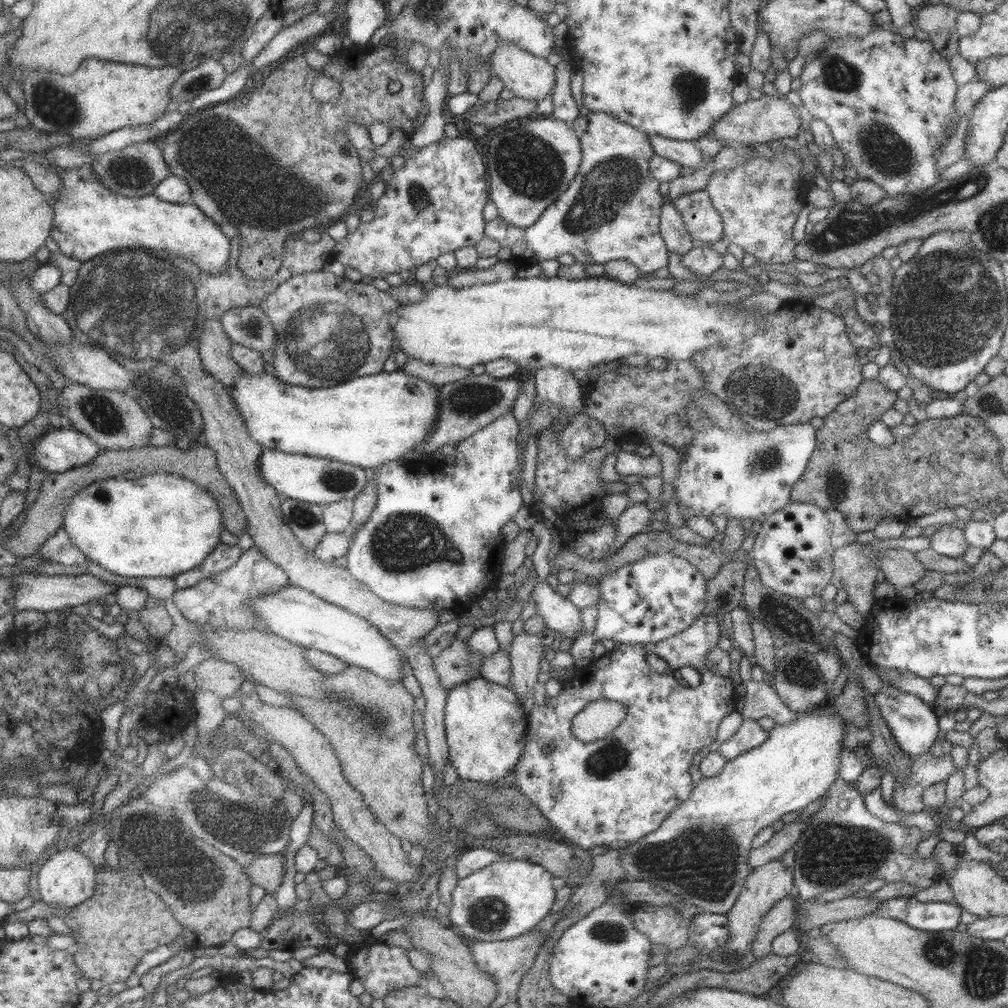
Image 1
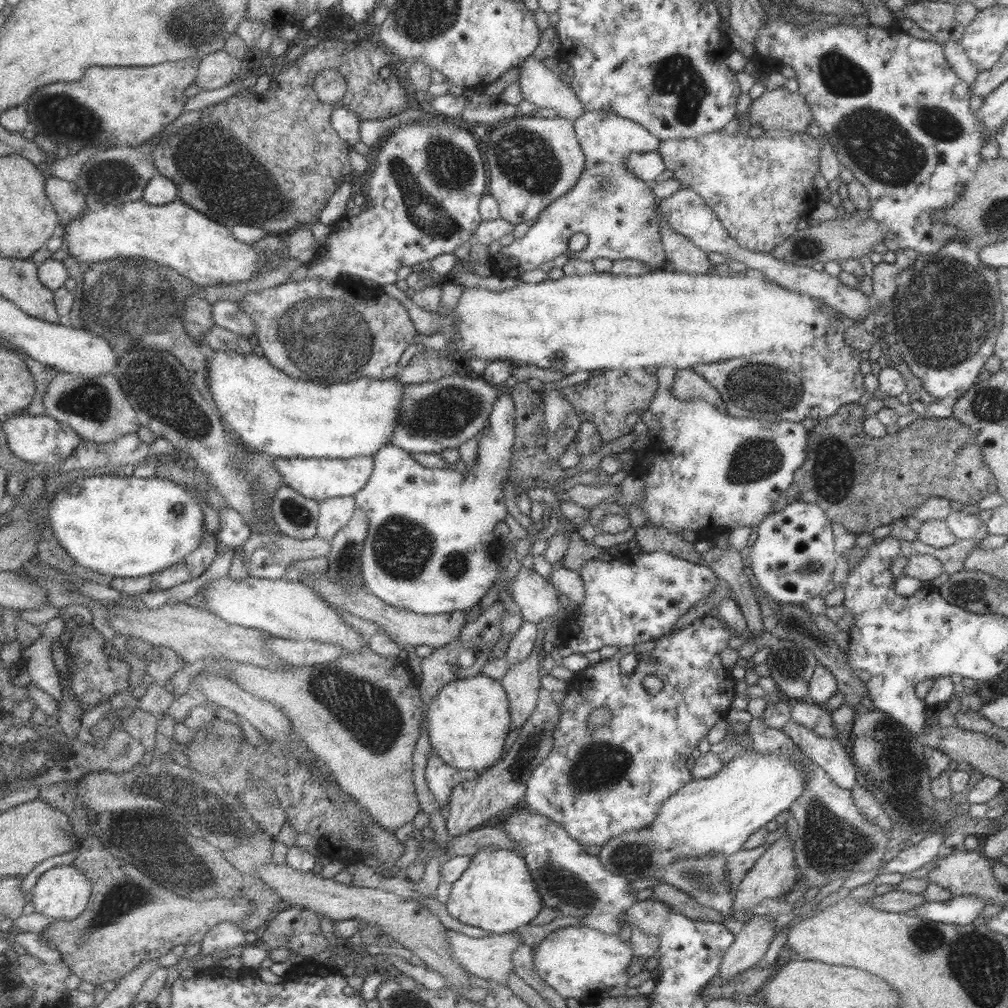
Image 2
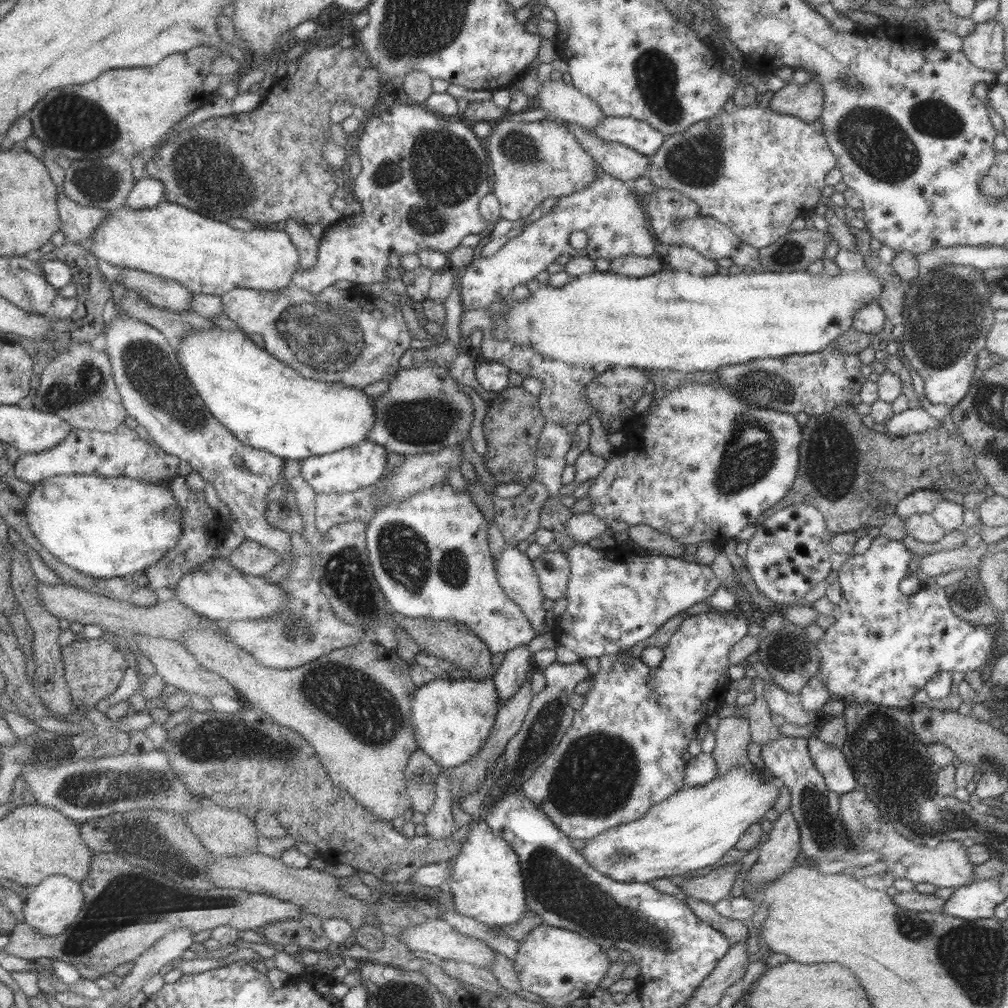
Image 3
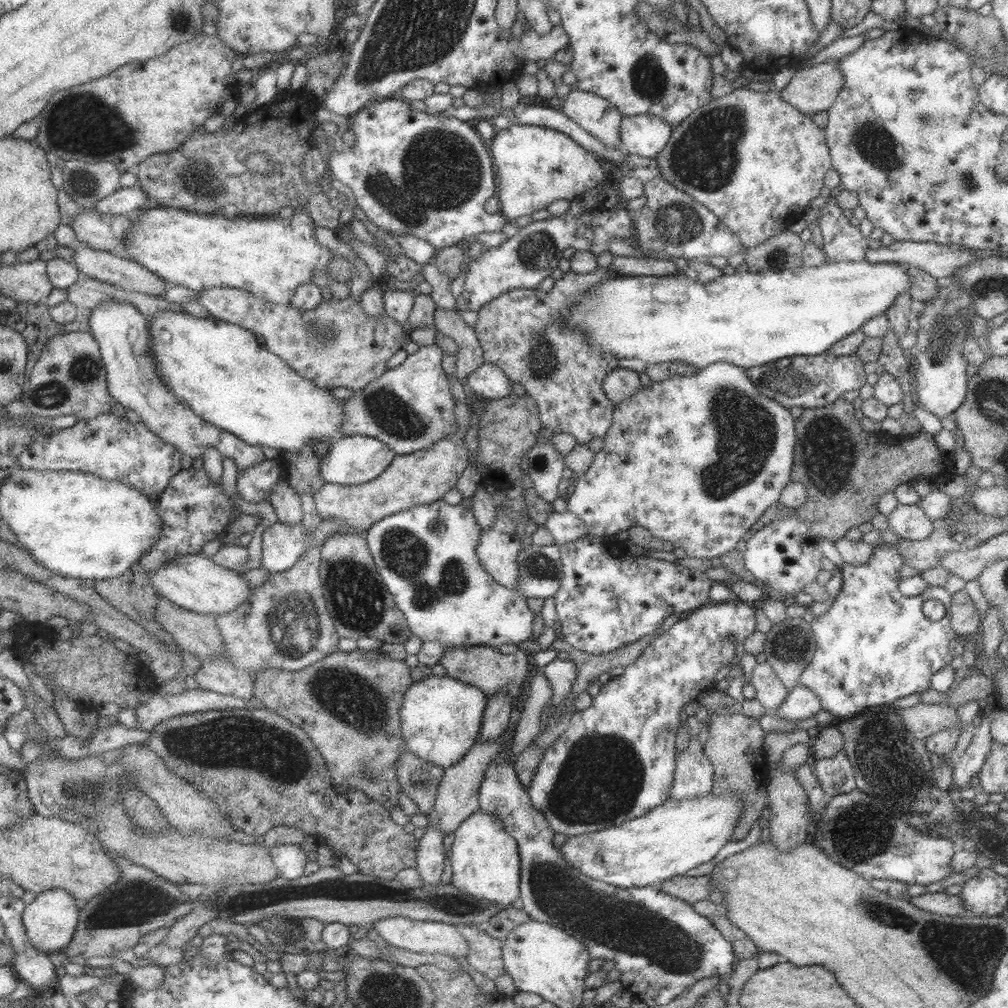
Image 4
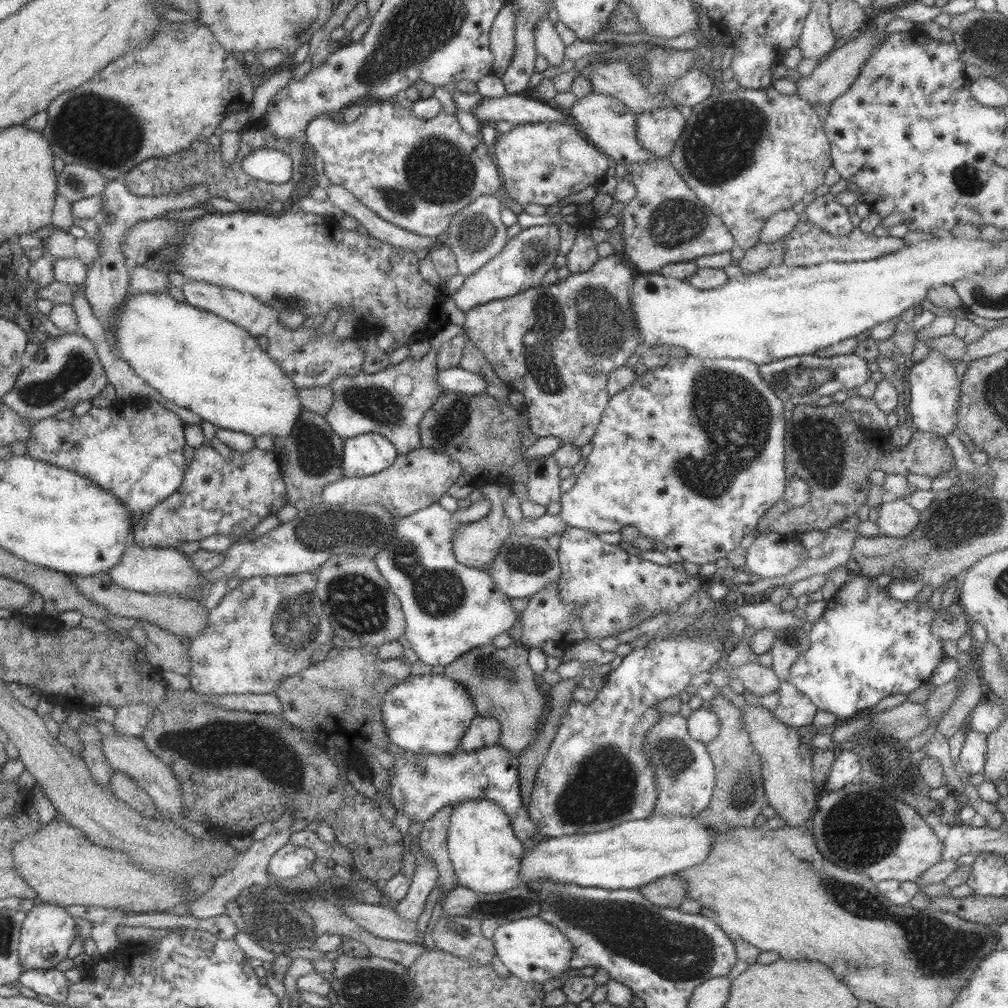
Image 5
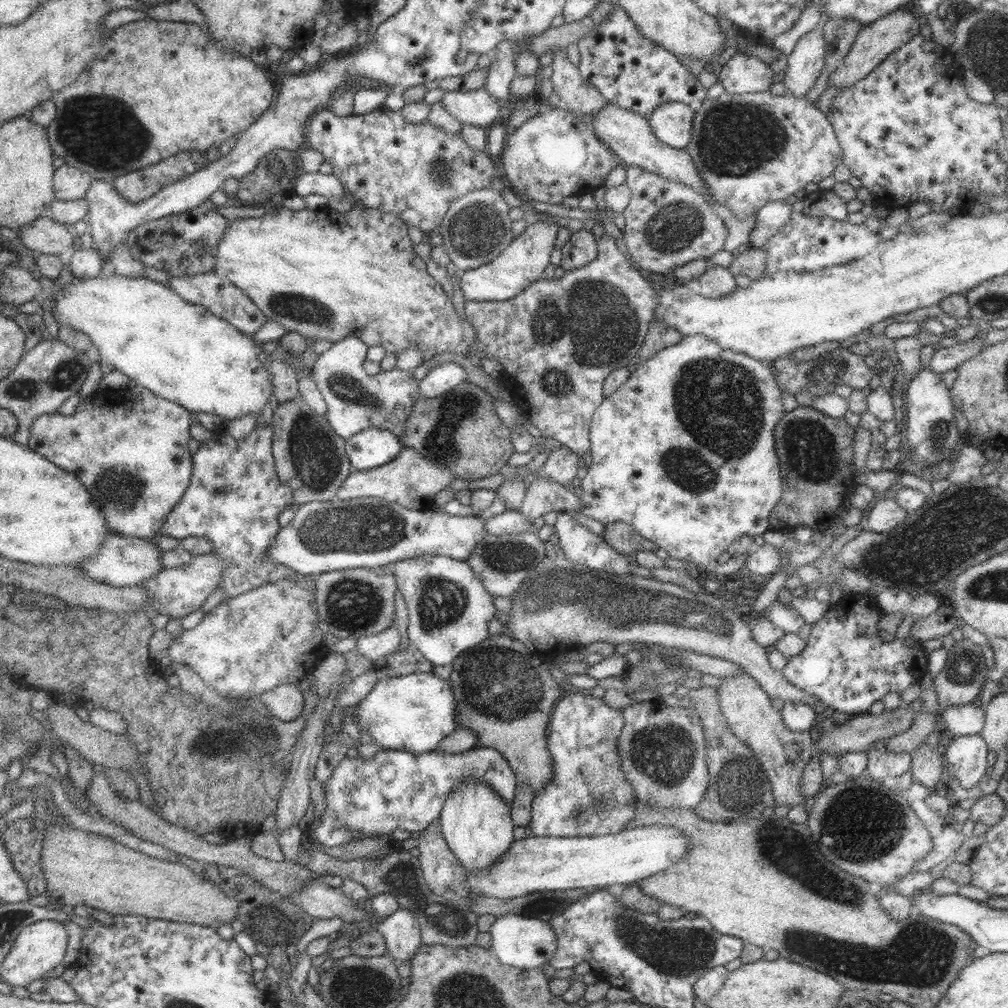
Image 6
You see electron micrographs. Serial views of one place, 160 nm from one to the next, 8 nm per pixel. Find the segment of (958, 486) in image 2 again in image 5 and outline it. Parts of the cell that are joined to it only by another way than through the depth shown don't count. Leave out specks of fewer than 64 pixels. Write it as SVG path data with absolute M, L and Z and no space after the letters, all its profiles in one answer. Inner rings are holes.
M831 402L823 407L814 404L794 405L791 416L785 421L785 476L787 478L795 476L795 478L805 480L807 486L809 486L810 497L803 506L796 508L789 506L781 498L760 518L756 528L759 533L777 532L785 534L787 532L799 535L815 530L825 533L831 527L845 526L845 519L857 516L857 511L861 508L861 505L866 504L868 476L872 470L882 470L887 474L900 474L904 477L907 474L921 474L932 480L936 476L943 476L943 472L954 465L951 449L939 435L916 430L908 443L903 446L889 444L887 440L885 440L885 444L881 444L881 440L875 440L875 444L873 444L871 440L867 440L864 429L859 426L859 423L855 423L851 419L849 413L848 409L841 403Z

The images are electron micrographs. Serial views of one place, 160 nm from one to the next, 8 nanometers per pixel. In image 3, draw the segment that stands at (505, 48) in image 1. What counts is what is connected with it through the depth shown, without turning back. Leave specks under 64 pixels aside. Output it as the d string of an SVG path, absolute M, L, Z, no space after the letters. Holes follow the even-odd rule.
M549 80L540 84L540 90L536 95L539 99L537 107L543 109L544 112L550 115L550 118L561 120L567 123L575 123L585 129L594 127L604 116L599 111L599 107L595 104L595 101L584 96L577 88L574 88L572 84L565 84L565 82L553 82Z

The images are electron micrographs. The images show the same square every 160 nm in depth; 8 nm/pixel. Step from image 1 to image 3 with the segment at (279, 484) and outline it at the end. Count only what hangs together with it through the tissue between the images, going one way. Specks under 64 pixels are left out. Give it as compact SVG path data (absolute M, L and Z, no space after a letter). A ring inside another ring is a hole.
M365 439L355 446L331 454L313 455L301 459L300 473L316 494L343 494L375 485L383 476L385 463L386 449L380 444Z

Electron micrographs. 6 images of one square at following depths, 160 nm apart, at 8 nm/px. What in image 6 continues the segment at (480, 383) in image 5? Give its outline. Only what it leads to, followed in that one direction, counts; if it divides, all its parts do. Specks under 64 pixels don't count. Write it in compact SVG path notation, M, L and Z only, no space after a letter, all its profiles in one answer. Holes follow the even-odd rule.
M444 362L431 367L429 372L419 380L420 398L433 398L453 387L465 383L466 372L455 362Z

